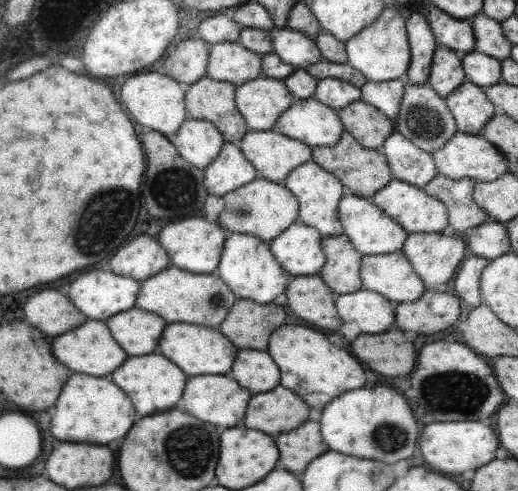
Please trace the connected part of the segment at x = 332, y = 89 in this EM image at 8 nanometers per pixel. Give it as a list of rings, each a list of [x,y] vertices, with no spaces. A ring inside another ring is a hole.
[[[335,78],[318,79],[313,99],[337,111],[354,101],[360,100],[360,89],[348,82]]]

